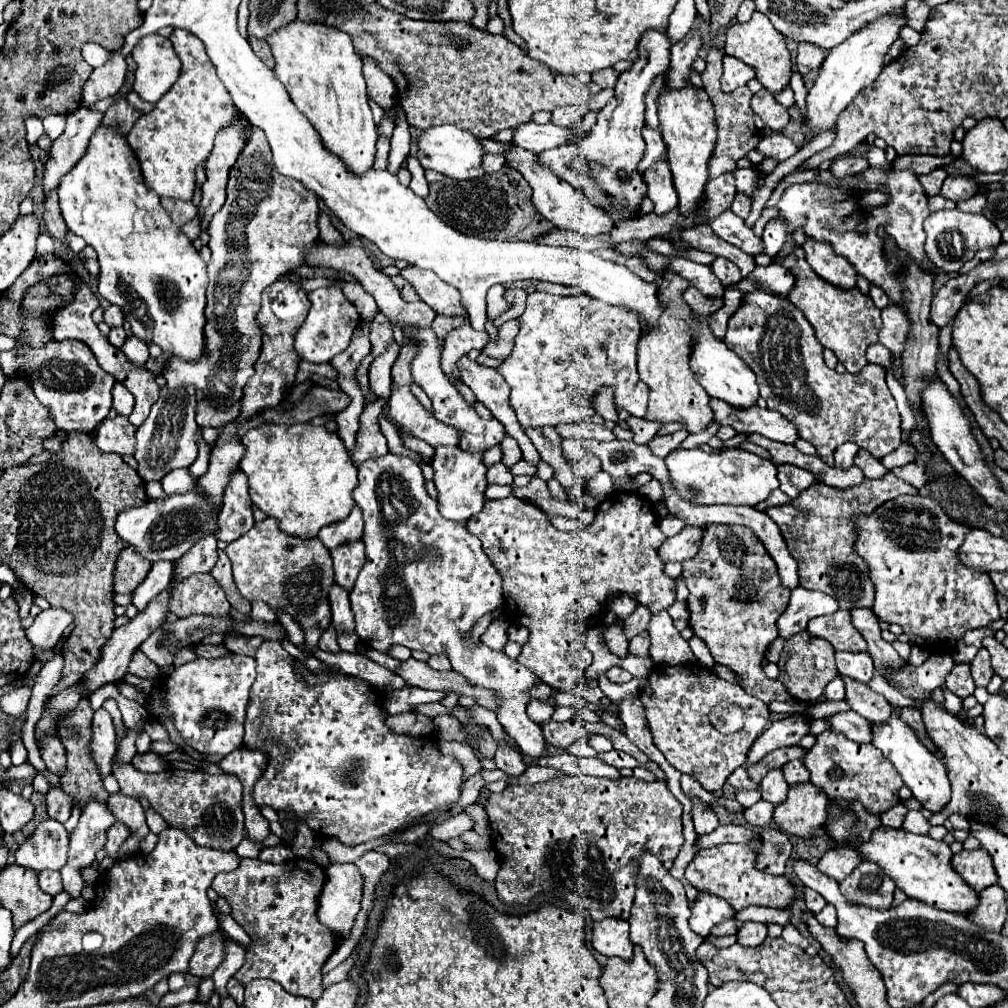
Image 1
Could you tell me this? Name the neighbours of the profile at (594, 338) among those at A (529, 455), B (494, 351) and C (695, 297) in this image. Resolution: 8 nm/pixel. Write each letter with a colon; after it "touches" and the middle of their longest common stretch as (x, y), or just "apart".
A: touches (509, 398)
B: touches (514, 341)
C: apart

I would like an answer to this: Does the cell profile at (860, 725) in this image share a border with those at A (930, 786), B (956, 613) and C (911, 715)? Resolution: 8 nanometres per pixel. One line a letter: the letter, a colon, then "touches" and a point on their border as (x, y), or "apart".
A: touches (871, 732)
B: apart
C: apart

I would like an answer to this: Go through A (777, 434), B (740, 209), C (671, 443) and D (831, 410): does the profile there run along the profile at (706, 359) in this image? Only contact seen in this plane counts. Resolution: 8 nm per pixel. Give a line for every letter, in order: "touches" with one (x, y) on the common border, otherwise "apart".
A: touches (731, 405)
B: apart
C: apart
D: touches (746, 365)

